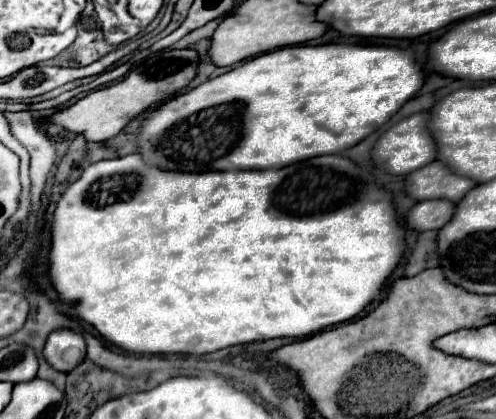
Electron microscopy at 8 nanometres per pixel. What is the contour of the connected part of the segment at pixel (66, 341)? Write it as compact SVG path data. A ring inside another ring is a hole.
M58 329L54 331L44 347L44 359L50 363L60 373L72 371L76 363L82 363L86 357L86 343L80 335L68 331L68 329Z

